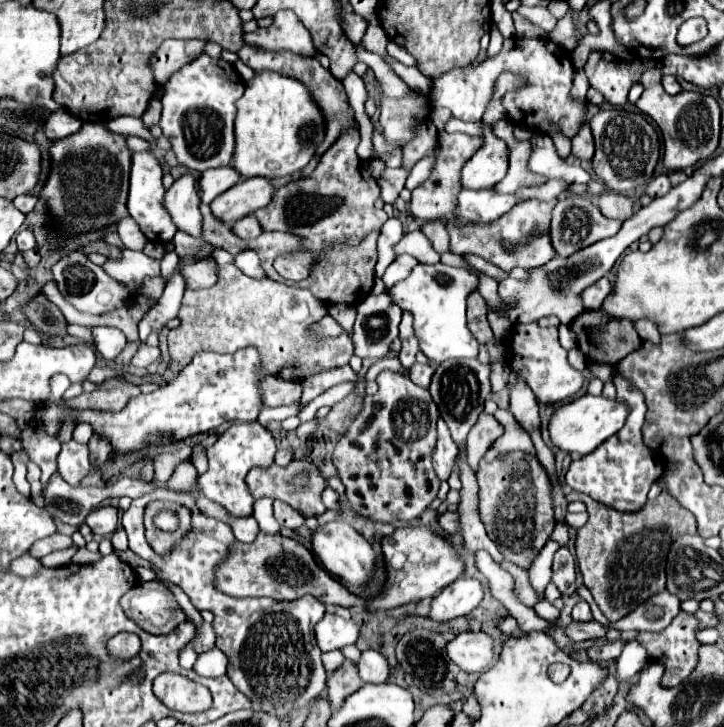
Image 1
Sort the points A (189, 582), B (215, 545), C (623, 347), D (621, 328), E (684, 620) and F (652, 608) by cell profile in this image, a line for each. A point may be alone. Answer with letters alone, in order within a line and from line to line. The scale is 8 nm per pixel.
A B
C D
E
F

